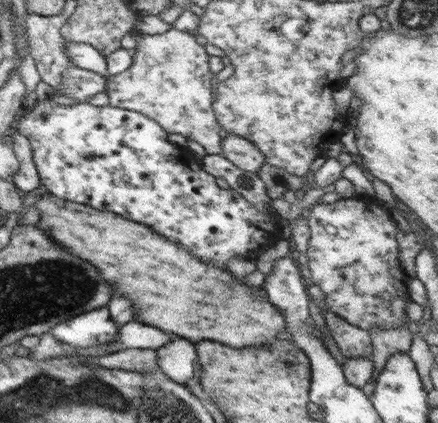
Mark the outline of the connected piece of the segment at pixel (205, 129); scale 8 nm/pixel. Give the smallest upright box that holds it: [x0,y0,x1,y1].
[105,27,224,155]

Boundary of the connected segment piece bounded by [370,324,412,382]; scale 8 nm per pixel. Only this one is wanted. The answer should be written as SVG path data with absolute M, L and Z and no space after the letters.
M407 324L401 328L390 328L390 330L378 331L378 328L370 332L372 343L371 360L374 362L374 371L370 382L377 382L378 374L386 366L388 358L394 352L406 354L411 347L412 332Z

